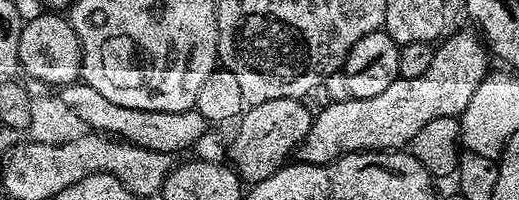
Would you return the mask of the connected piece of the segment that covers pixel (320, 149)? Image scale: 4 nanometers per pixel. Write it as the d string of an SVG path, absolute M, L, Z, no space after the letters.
M450 32L434 48L431 64L419 79L398 77L387 91L379 91L379 95L371 95L371 99L349 97L345 101L333 101L321 110L318 108L311 131L307 131L299 146L300 160L307 165L326 165L349 153L401 151L431 119L460 118L467 103L471 103L471 95L475 95L475 87L479 87L491 69L490 54L480 36L468 32Z

